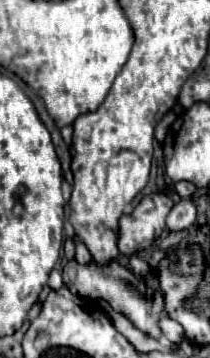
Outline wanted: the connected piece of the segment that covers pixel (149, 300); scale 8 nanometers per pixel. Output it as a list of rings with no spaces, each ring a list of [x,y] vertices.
[[[75,260],[65,265],[63,273],[63,283],[71,293],[79,293],[79,297],[87,299],[105,299],[115,311],[125,313],[133,325],[137,325],[141,331],[149,333],[151,337],[159,339],[161,329],[159,329],[159,317],[163,315],[163,295],[159,291],[151,291],[147,283],[139,277],[135,277],[131,271],[123,269],[117,261],[111,261],[109,265],[80,265]]]

